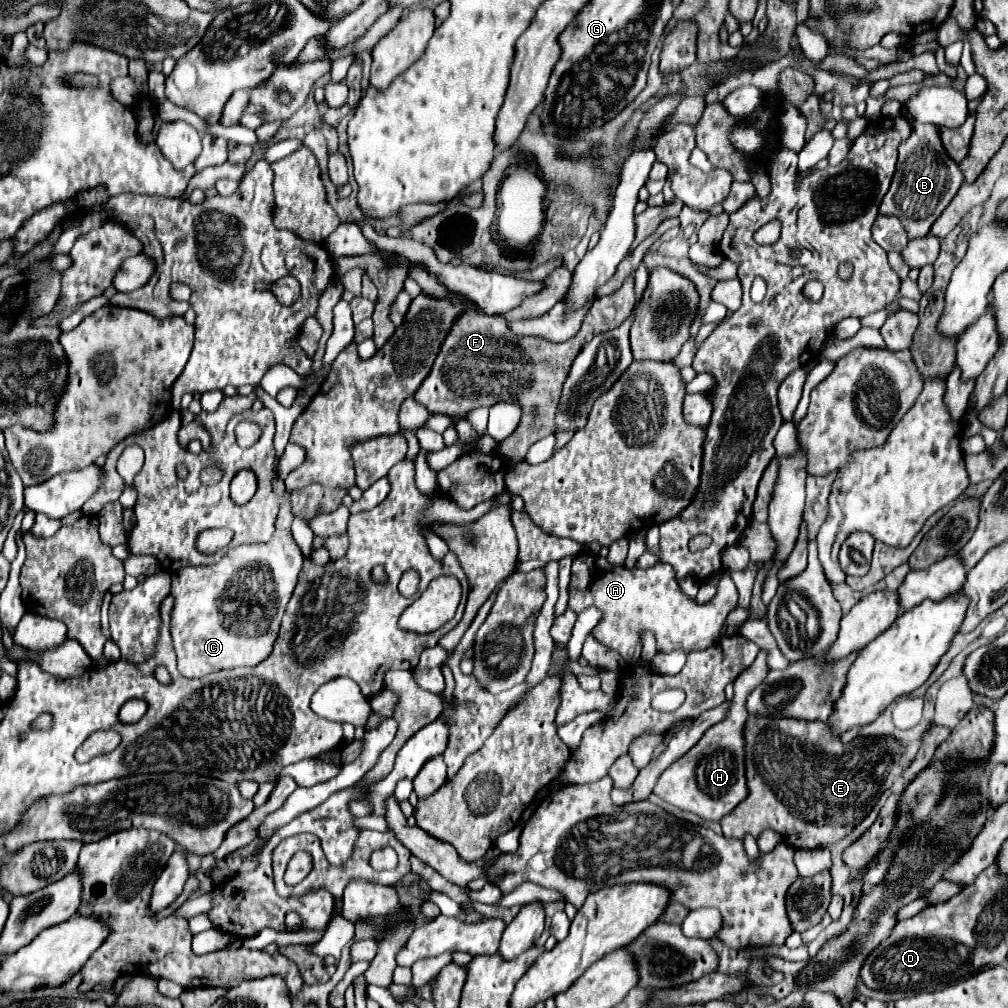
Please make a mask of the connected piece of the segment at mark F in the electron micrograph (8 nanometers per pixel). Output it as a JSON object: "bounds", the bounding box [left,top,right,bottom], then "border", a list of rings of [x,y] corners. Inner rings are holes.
{"bounds":[414,277,634,465],"border":[[[628,277],[616,293],[594,299],[580,331],[564,343],[550,343],[536,337],[516,337],[508,329],[508,323],[504,319],[488,317],[480,311],[466,311],[450,327],[432,365],[432,371],[422,381],[414,399],[430,413],[444,413],[450,417],[456,417],[456,413],[460,413],[460,417],[466,417],[468,411],[482,405],[490,407],[496,401],[520,401],[520,405],[524,407],[524,417],[516,431],[508,439],[498,443],[498,455],[510,465],[522,463],[530,445],[542,437],[548,437],[554,431],[556,407],[560,403],[562,385],[580,349],[594,335],[606,333],[622,325],[630,315],[632,307],[634,277]],[[532,409],[538,409],[536,417],[532,417]]]}

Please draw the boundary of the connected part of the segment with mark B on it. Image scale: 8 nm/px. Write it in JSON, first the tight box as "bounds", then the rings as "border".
{"bounds":[878,125,964,239],"border":[[[916,125],[912,135],[898,149],[898,165],[888,193],[884,195],[878,211],[896,215],[910,239],[922,237],[930,231],[930,225],[940,217],[952,197],[958,193],[964,175],[958,169],[958,163],[948,157],[940,141],[938,129],[934,125]]]}

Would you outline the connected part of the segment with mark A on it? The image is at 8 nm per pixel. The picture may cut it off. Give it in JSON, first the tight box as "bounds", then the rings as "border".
{"bounds":[568,551,738,663],"border":[[[582,551],[574,555],[572,579],[570,579],[568,607],[574,613],[582,613],[588,607],[596,607],[602,613],[600,625],[592,629],[596,639],[606,639],[606,645],[616,649],[628,663],[634,663],[642,651],[642,633],[652,631],[660,653],[672,653],[684,649],[686,653],[696,649],[708,649],[720,641],[720,629],[726,615],[736,607],[738,589],[724,571],[718,593],[704,605],[698,605],[692,597],[680,591],[674,569],[668,563],[656,563],[648,569],[614,567],[600,561],[598,555]]]}

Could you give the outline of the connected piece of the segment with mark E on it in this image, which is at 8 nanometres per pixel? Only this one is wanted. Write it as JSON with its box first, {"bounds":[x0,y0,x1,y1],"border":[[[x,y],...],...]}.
{"bounds":[720,713,904,849],"border":[[[752,713],[744,725],[746,741],[746,779],[748,797],[728,813],[720,825],[726,837],[742,839],[746,833],[758,837],[764,829],[778,831],[794,849],[826,847],[848,835],[856,823],[876,805],[880,795],[900,777],[900,757],[904,749],[892,737],[856,737],[856,741],[840,743],[838,737],[828,737],[828,729],[820,721],[766,717]]]}

